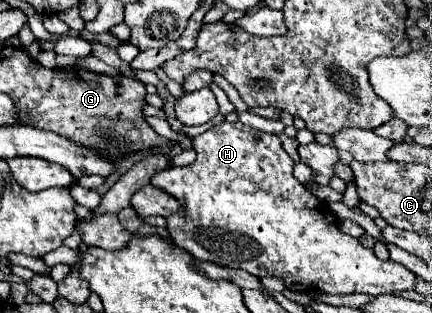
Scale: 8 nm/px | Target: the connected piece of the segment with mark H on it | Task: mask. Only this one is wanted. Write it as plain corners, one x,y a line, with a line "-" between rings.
221,122
221,124
213,124
211,128
207,128
203,134
199,134
197,138
193,138
193,148
197,152
197,160
189,166
183,168
165,168
161,172
157,172
151,178
151,184
155,188
161,188
163,192
167,192
169,196
177,198
181,208
179,212
167,216
167,230
169,236
175,240
177,246
181,246
183,250
187,250
193,258
199,260
207,260
213,262
217,266
227,266
227,268
241,268
257,278
263,276
273,276
273,278
281,278
285,282
285,286
289,290
295,292
311,292
311,290
319,290
319,292
327,292
327,294
369,294
369,296
379,296
385,292
401,292
401,290
413,290
415,288
415,274
411,270
407,270
403,264
393,262
393,260
379,260
371,248
365,248
357,238
343,234
337,228
337,218
333,216
333,212
327,208
325,202
321,202
319,198
315,198
295,176
293,176
293,160
289,158
289,154
281,148
281,140
275,134
267,134
267,132
259,132
253,130
241,122

